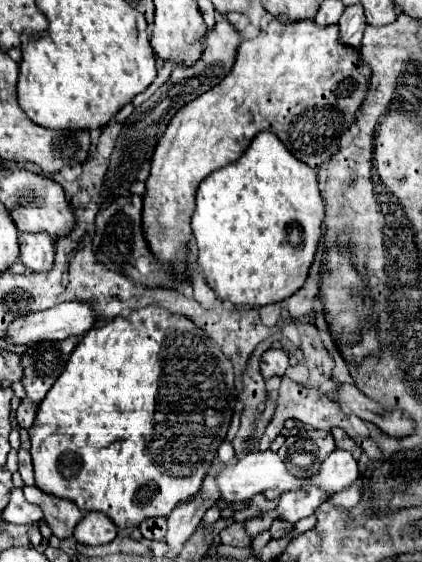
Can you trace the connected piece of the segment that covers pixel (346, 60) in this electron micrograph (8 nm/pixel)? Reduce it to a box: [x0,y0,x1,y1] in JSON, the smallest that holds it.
[143,17,371,281]

